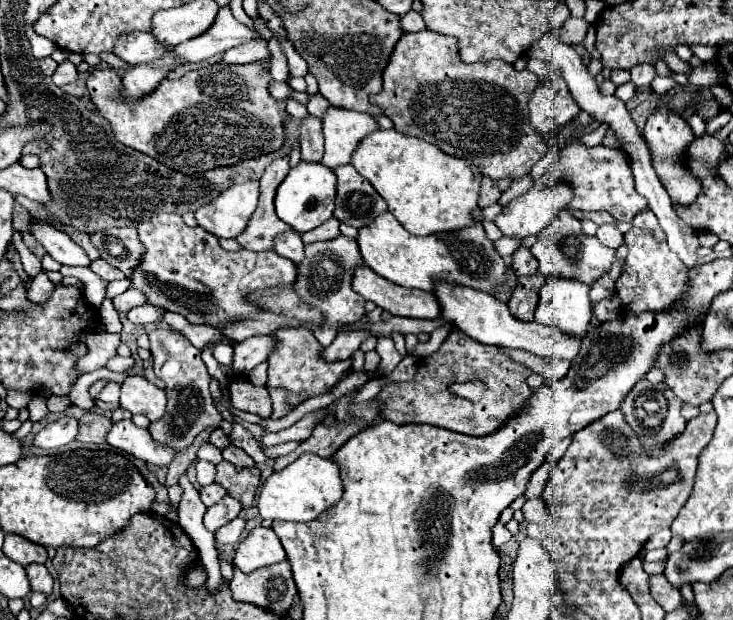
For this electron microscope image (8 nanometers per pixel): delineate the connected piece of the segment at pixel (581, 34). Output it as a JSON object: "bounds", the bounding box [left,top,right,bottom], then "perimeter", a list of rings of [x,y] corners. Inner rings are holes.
{"bounds":[559,17,589,45],"perimeter":[[[569,17],[563,23],[563,27],[559,31],[559,37],[563,37],[563,41],[567,41],[569,45],[571,43],[583,43],[587,29],[589,29],[589,23],[583,17]]]}

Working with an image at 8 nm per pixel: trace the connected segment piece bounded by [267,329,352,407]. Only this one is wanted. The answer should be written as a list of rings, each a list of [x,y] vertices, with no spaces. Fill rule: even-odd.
[[[279,329],[275,333],[279,339],[279,345],[275,353],[271,353],[269,361],[269,387],[285,387],[289,391],[289,403],[295,407],[297,401],[309,399],[315,395],[325,393],[339,377],[343,377],[349,367],[352,366],[352,360],[327,362],[319,357],[321,343],[315,341],[315,335],[309,329]]]

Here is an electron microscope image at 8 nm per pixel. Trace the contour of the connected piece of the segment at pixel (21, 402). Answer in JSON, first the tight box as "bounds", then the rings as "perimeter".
{"bounds":[7,391,33,409],"perimeter":[[[9,391],[7,393],[7,403],[11,407],[15,407],[15,409],[23,409],[31,401],[31,397],[33,397],[31,391],[19,391],[19,393],[17,391]]]}

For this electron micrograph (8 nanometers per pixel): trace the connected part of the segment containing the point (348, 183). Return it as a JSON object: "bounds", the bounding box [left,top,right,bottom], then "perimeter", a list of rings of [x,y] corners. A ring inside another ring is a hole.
{"bounds":[335,165,387,229],"perimeter":[[[353,165],[335,167],[339,177],[339,197],[335,201],[335,217],[355,229],[371,225],[375,217],[387,211],[387,203],[373,185],[359,175]]]}

